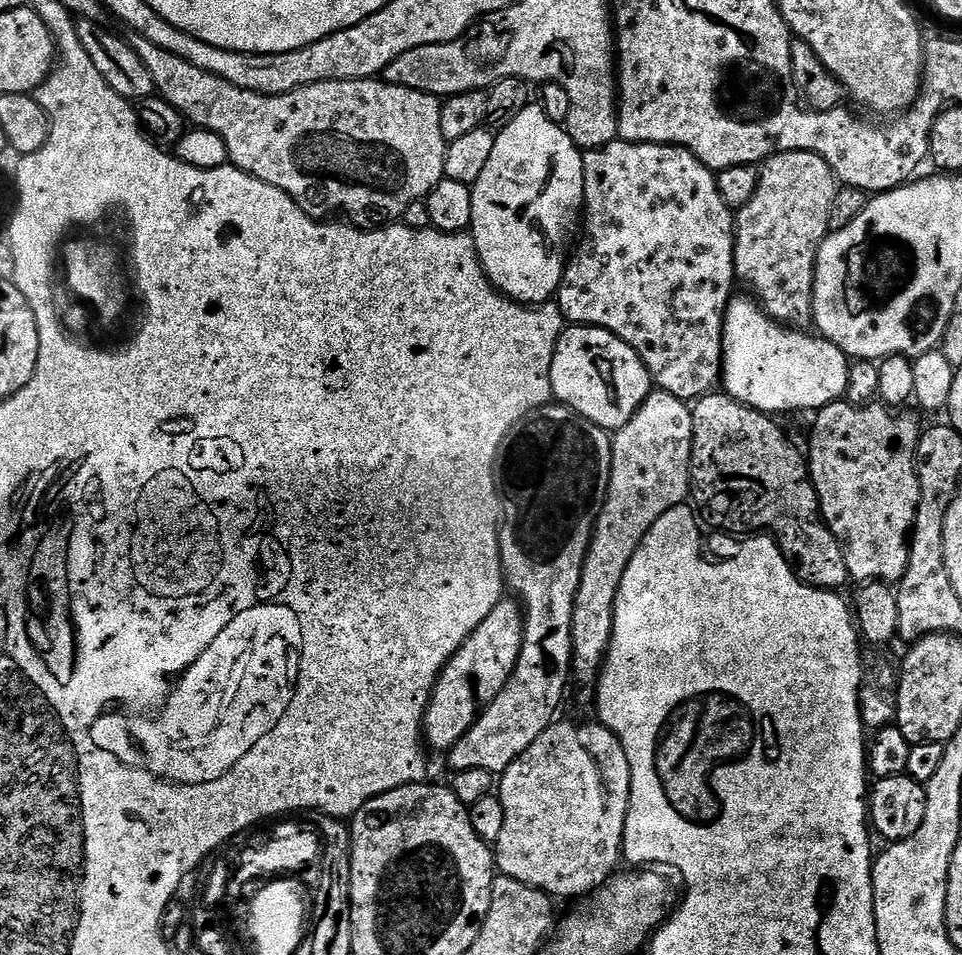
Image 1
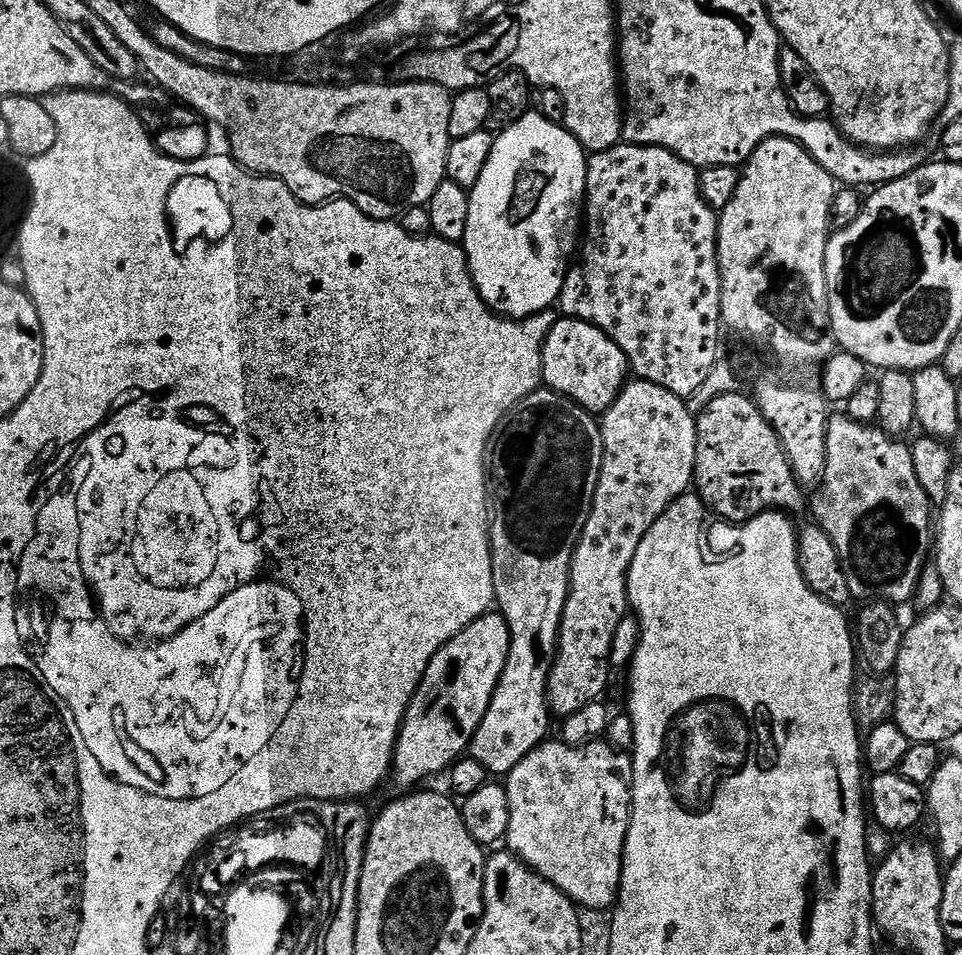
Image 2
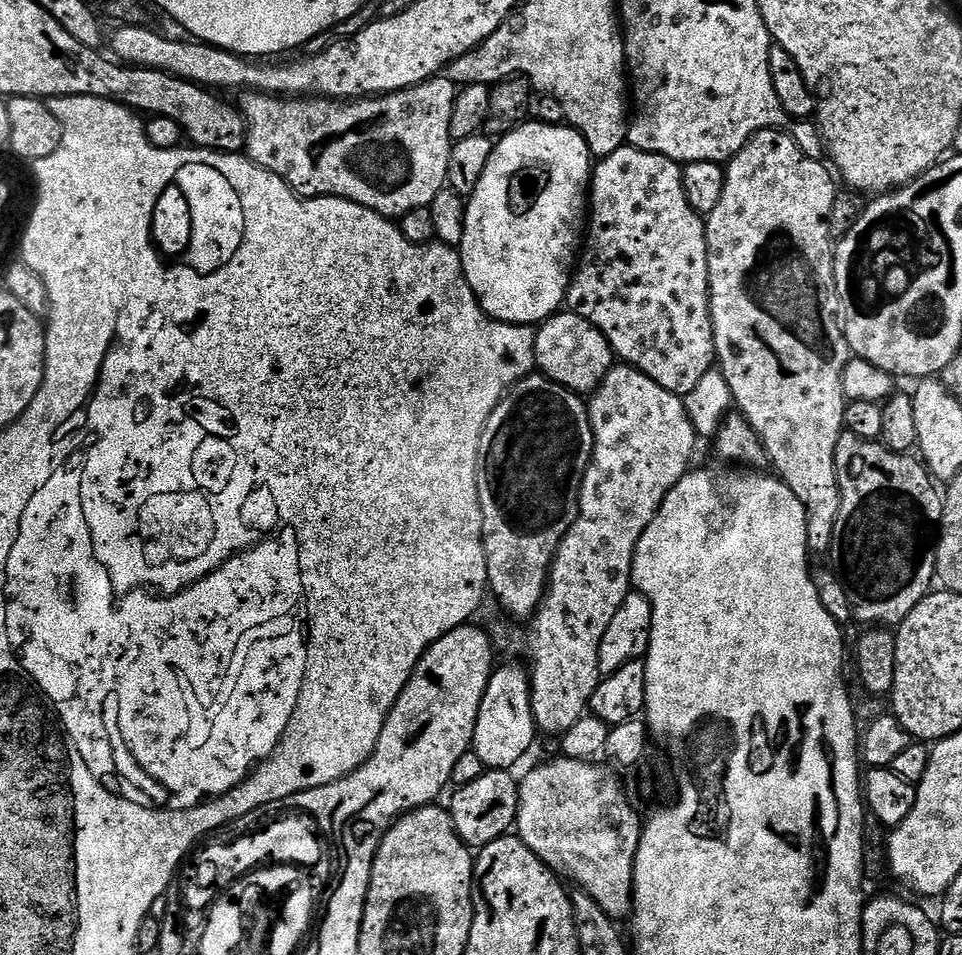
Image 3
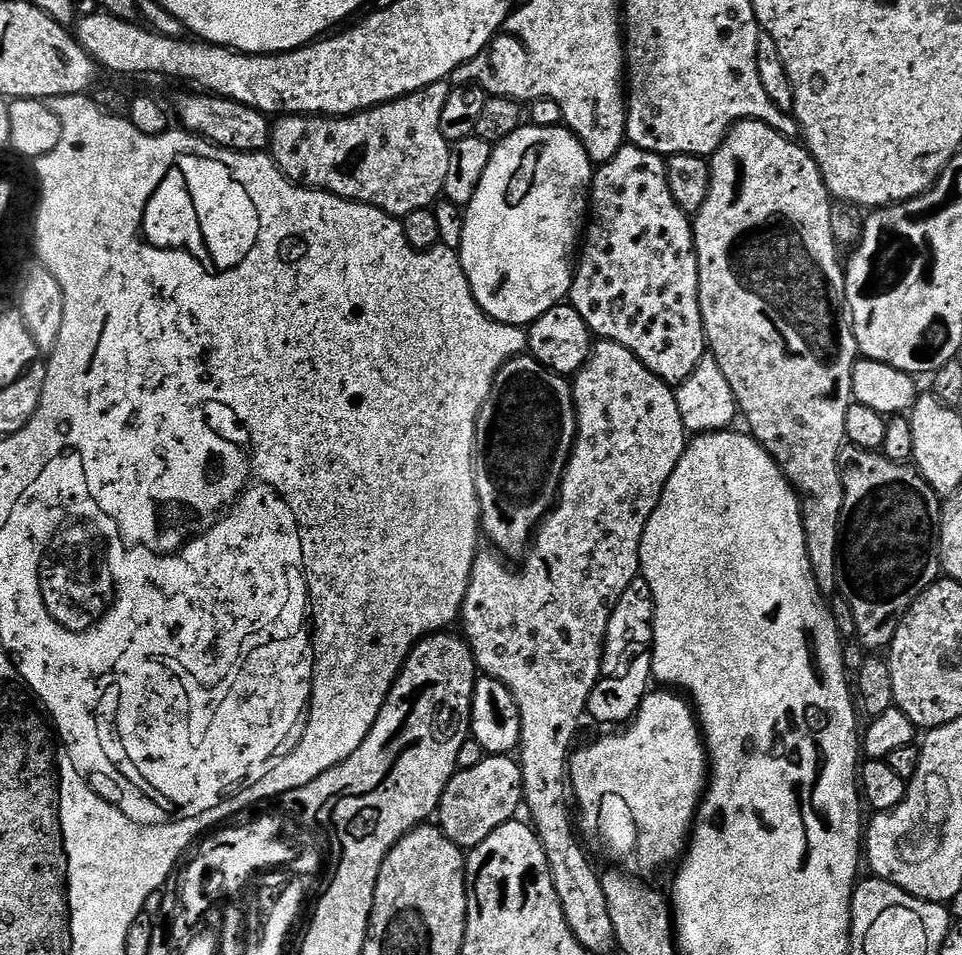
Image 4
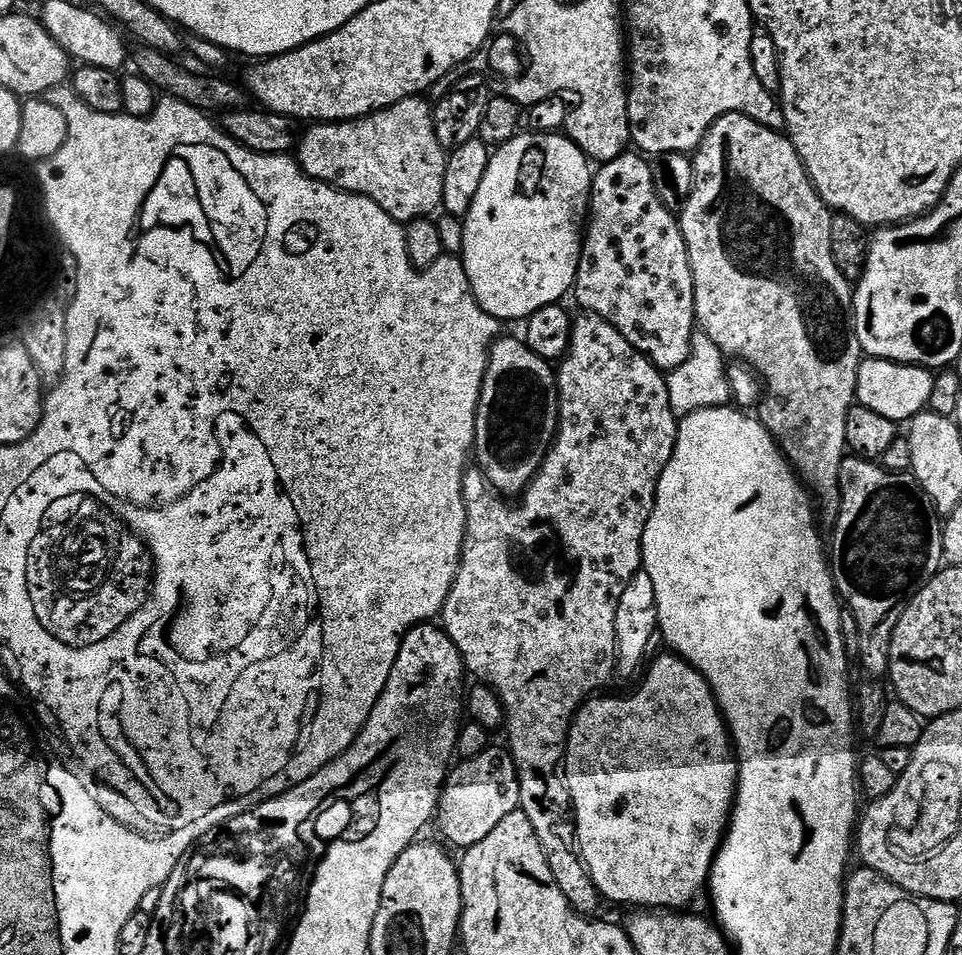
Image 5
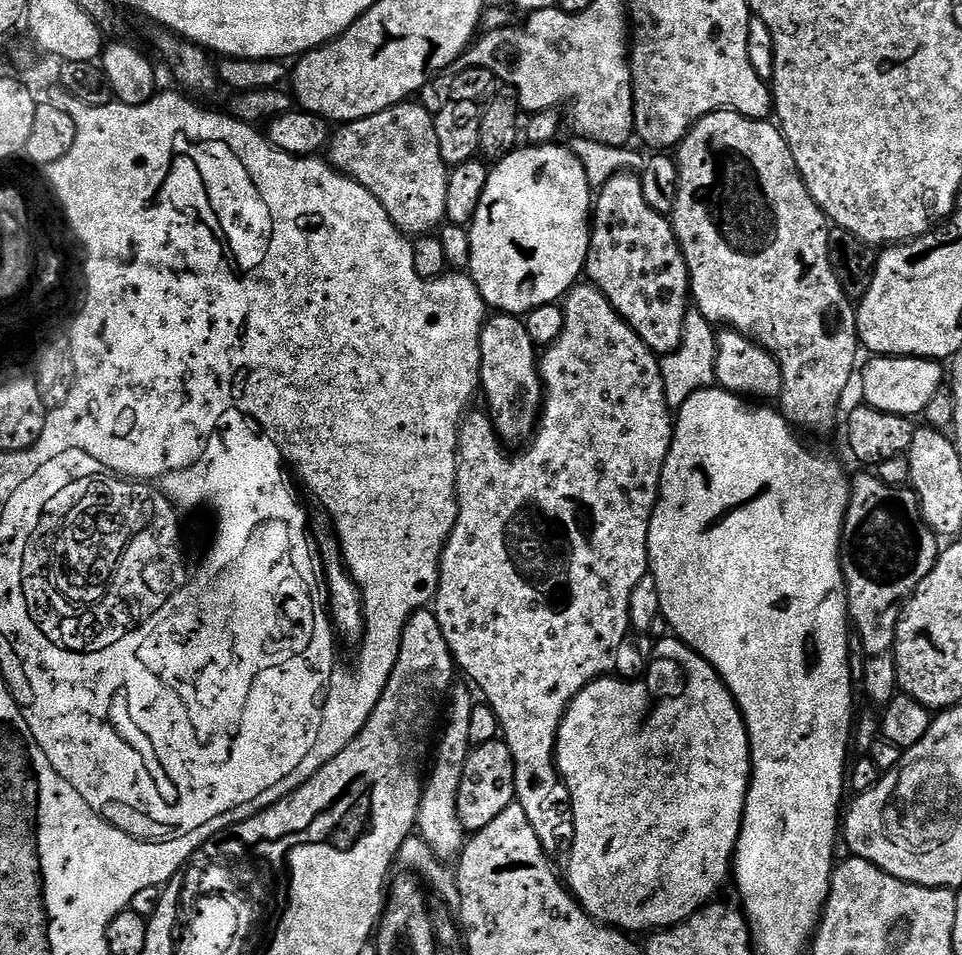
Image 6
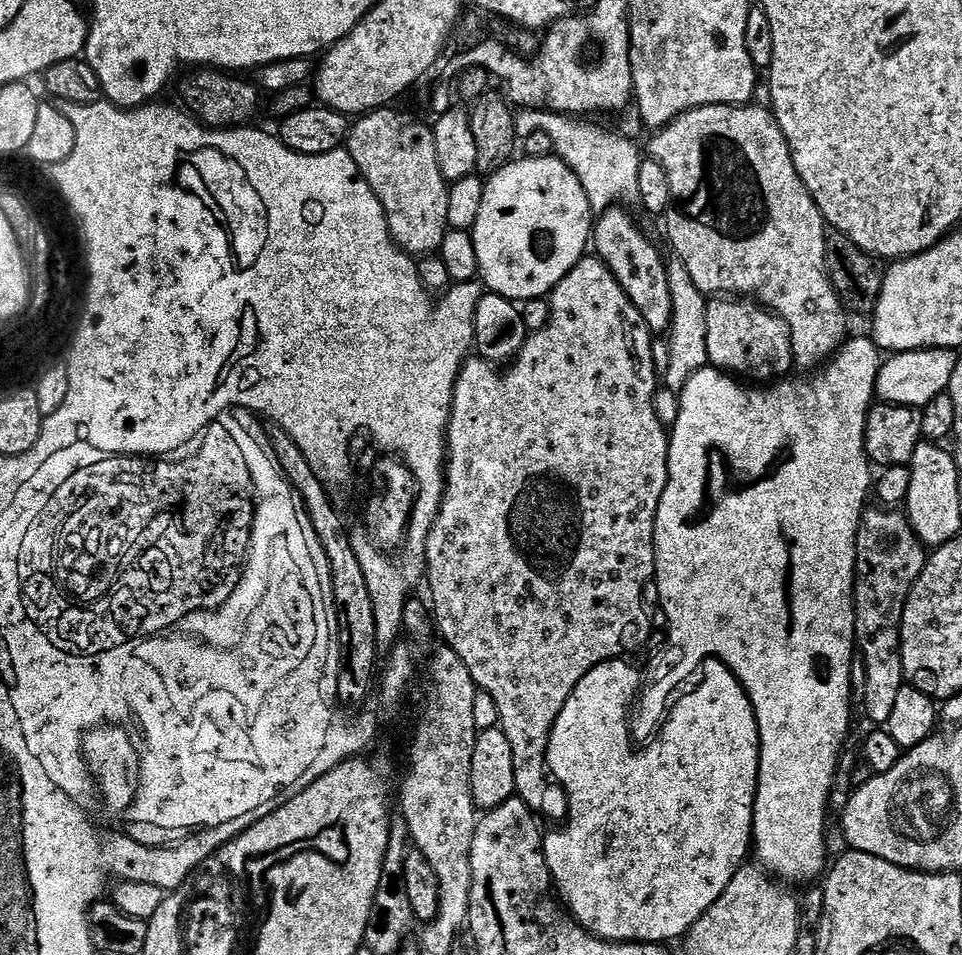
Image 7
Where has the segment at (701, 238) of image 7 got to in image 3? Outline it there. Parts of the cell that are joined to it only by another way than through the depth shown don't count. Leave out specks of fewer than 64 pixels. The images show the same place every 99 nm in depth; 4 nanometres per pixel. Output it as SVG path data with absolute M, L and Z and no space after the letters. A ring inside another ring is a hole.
M763 128L727 161L722 198L704 226L716 364L730 386L735 411L758 434L767 463L772 463L771 471L802 502L806 510L808 550L813 557L827 557L831 553L834 522L838 522L840 487L836 451L838 438L844 431L846 401L842 374L850 359L840 319L834 241L828 234L828 215L830 206L834 206L838 184L824 166L821 161L806 158L784 131Z

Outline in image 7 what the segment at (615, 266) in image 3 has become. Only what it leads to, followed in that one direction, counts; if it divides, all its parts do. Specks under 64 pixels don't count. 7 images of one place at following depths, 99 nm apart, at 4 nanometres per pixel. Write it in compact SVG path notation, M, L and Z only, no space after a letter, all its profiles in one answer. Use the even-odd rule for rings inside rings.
M627 207L608 208L599 215L594 224L594 252L618 278L648 329L654 334L664 334L671 329L674 310L666 256L660 253L659 246L640 229L639 222L624 208Z

